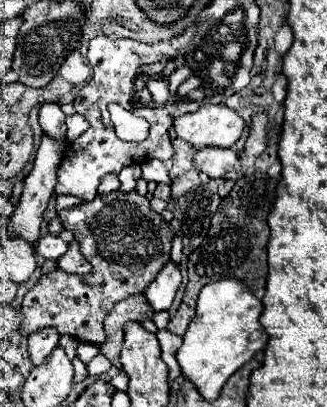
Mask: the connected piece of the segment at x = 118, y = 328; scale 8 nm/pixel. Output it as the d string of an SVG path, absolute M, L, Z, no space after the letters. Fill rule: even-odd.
M134 295L128 297L120 303L114 305L114 309L108 313L104 321L104 331L106 331L106 341L100 345L100 353L116 367L120 367L120 351L124 343L124 323L126 321L146 321L152 319L154 311L150 309L148 301L144 295Z

